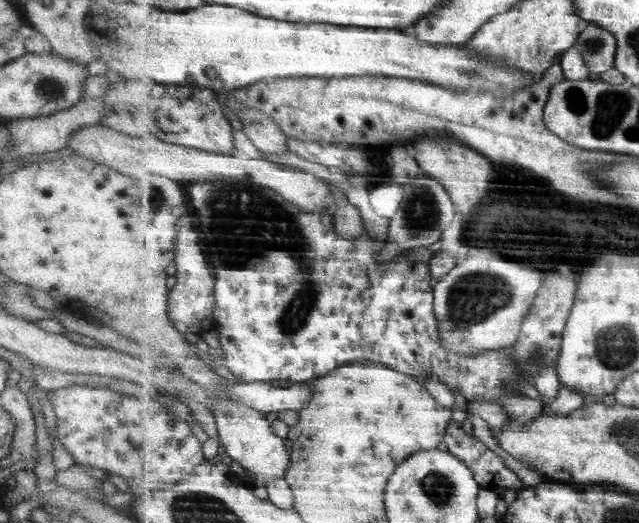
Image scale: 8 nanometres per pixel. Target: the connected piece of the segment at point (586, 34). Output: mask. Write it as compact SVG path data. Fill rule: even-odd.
M595 22L585 24L578 43L590 72L604 75L617 67L618 39L608 28Z

